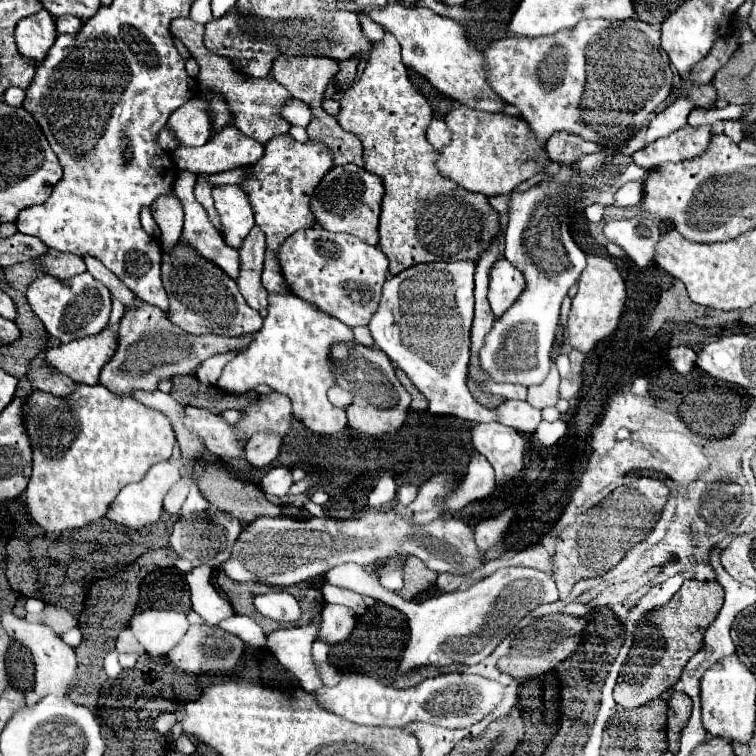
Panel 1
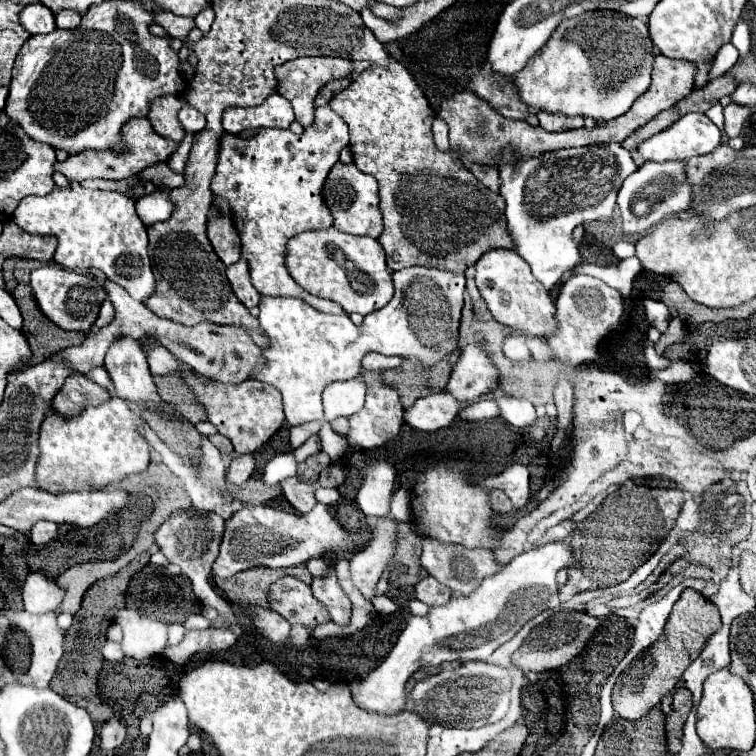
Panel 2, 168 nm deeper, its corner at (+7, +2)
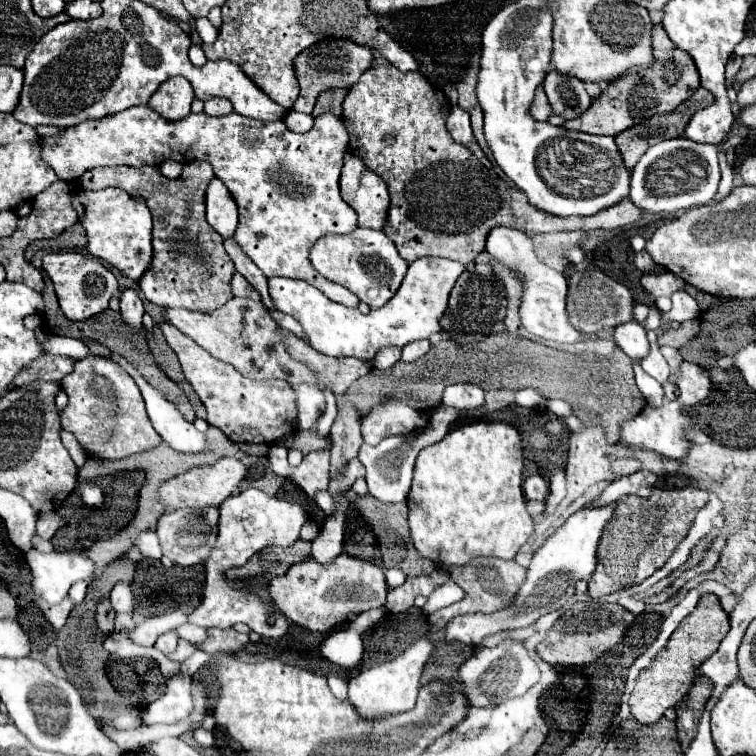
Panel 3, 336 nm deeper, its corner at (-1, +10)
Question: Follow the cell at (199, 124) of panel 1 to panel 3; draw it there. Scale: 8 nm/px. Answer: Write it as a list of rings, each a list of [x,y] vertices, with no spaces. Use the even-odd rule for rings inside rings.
[[[222,97],[208,99],[208,101],[206,101],[206,107],[204,107],[204,113],[206,113],[206,115],[212,115],[212,117],[228,115],[230,111],[232,111],[232,103],[230,103],[228,99],[222,99]]]

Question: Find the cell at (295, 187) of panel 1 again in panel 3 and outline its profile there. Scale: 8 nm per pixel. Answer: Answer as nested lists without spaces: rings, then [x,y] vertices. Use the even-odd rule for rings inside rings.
[[[138,105],[122,113],[116,113],[114,117],[104,117],[102,121],[86,121],[82,125],[62,129],[62,135],[42,137],[42,143],[44,143],[44,161],[52,165],[58,179],[62,181],[74,181],[94,167],[160,165],[168,157],[178,163],[184,163],[184,157],[186,157],[186,163],[194,159],[210,161],[216,177],[228,187],[240,211],[240,223],[234,233],[234,239],[238,241],[238,245],[242,245],[242,251],[258,265],[258,269],[266,277],[302,279],[314,285],[316,289],[320,289],[328,299],[342,303],[346,307],[358,307],[360,299],[352,291],[314,273],[308,261],[308,251],[314,245],[314,239],[326,233],[350,233],[358,227],[356,213],[340,197],[340,187],[338,187],[342,159],[348,151],[348,139],[350,135],[344,125],[344,119],[332,113],[318,115],[310,131],[294,133],[284,125],[284,121],[268,123],[268,121],[250,119],[238,113],[230,113],[224,117],[192,113],[184,121],[174,123],[174,121],[166,121],[148,105]]]

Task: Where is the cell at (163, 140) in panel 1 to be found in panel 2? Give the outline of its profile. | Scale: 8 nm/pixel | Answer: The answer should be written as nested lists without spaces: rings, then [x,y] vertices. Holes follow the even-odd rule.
[[[158,97],[154,105],[150,105],[148,121],[152,123],[154,131],[162,137],[168,137],[172,141],[182,141],[184,139],[184,129],[178,121],[178,109],[186,103],[184,97]]]

